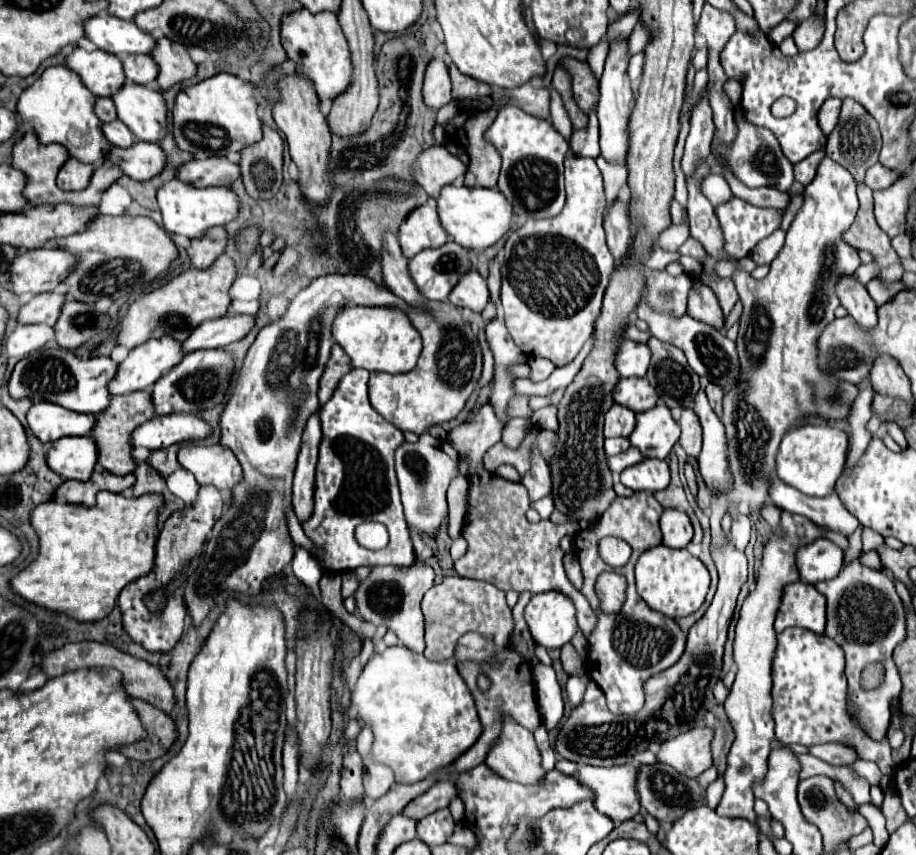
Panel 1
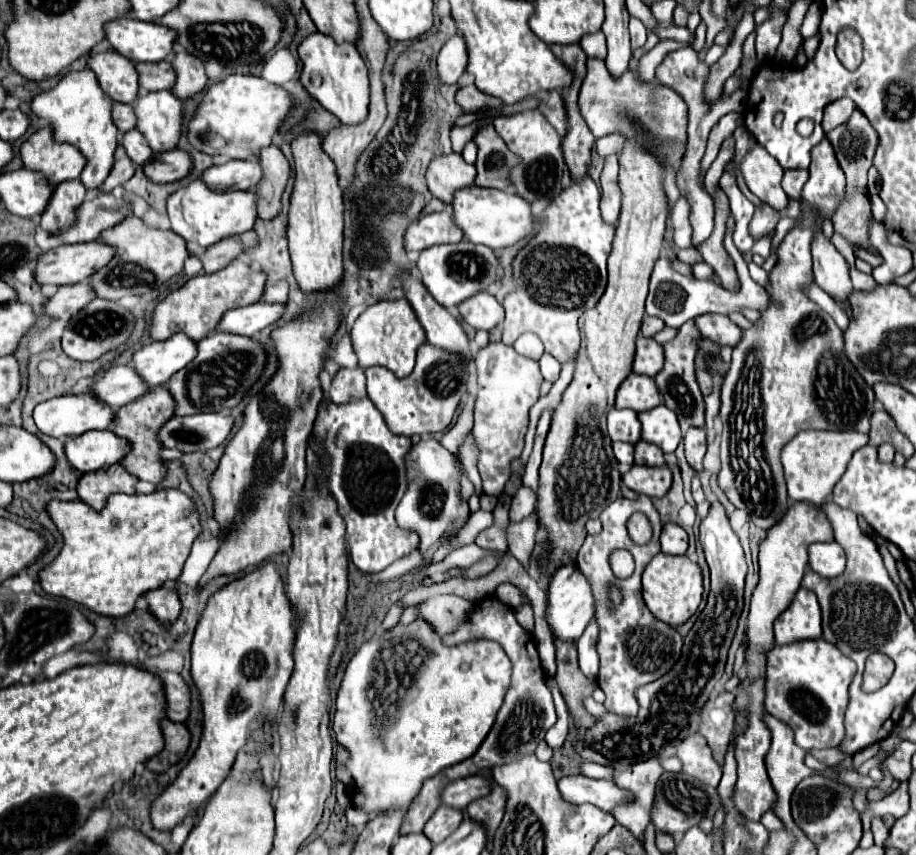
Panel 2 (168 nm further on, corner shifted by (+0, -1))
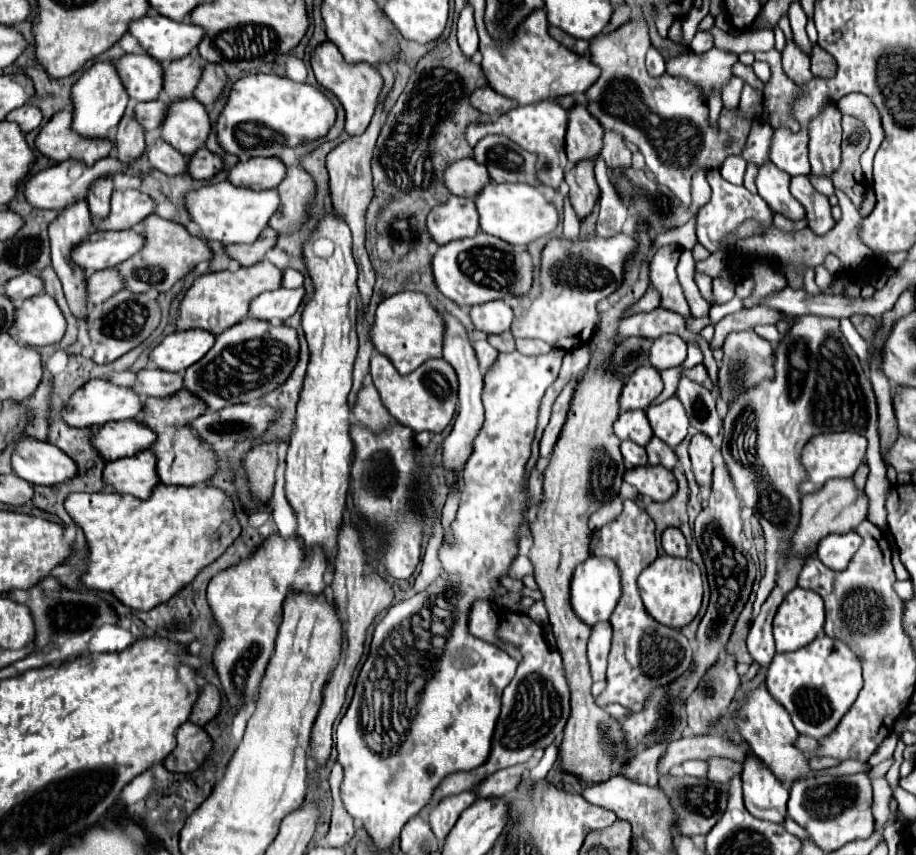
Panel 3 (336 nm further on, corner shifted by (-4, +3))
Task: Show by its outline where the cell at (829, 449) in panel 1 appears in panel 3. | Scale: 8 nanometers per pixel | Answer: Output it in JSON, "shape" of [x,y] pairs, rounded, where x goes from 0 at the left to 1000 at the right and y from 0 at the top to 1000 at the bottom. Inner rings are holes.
{"shape":[[[906,505],[886,510],[876,524],[873,538],[880,550],[880,561],[873,564],[873,578],[886,578],[906,559],[930,559],[945,531],[945,512],[937,505]]]}

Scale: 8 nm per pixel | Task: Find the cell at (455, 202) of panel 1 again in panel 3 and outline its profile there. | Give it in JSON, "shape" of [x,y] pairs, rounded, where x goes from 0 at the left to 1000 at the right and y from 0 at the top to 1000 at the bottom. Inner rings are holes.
{"shape":[[[535,213],[520,229],[520,246],[524,253],[524,269],[541,276],[559,288],[574,288],[581,281],[600,274],[609,262],[607,243],[596,236],[592,225],[576,215],[541,215]]]}

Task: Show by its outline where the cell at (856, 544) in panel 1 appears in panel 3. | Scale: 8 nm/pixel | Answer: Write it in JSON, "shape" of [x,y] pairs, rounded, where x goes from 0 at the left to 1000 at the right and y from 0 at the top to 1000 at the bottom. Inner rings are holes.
{"shape":[[[943,538],[931,557],[931,561],[939,574],[944,572],[948,554],[949,547],[945,539]]]}

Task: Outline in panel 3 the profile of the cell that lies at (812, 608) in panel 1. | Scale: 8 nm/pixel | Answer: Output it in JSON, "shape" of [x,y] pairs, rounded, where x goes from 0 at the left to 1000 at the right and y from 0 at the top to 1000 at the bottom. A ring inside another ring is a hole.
{"shape":[[[867,688],[845,720],[847,763],[862,763],[884,753],[900,735],[900,704],[889,690]]]}

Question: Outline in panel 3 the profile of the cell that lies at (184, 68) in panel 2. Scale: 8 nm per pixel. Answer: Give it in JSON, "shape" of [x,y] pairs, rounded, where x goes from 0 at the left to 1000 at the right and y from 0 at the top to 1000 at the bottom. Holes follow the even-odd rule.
{"shape":[[[225,75],[221,80],[221,91],[212,105],[212,115],[223,124],[229,124],[247,98],[247,87],[240,75]]]}

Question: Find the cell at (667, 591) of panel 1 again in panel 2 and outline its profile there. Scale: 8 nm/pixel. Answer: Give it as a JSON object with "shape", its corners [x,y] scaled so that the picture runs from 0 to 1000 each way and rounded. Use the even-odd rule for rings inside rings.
{"shape":[[[721,646],[710,655],[701,671],[701,699],[707,713],[714,718],[714,723],[731,730],[734,735],[747,730],[760,716],[766,702],[766,692],[766,669],[762,660],[749,655],[747,650],[731,650]]]}

